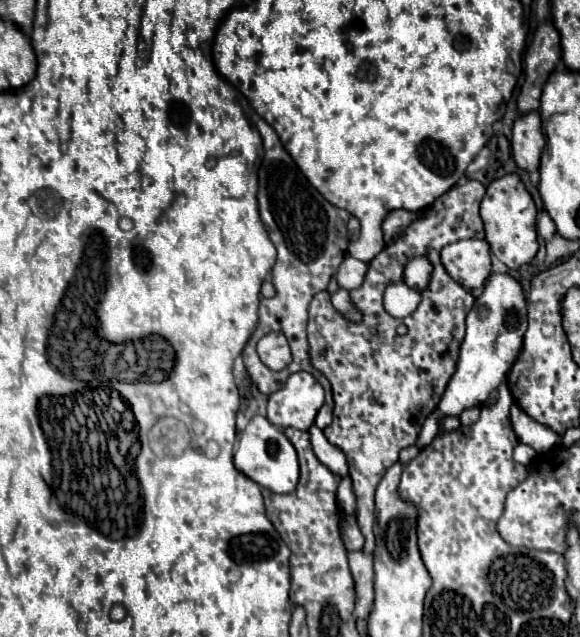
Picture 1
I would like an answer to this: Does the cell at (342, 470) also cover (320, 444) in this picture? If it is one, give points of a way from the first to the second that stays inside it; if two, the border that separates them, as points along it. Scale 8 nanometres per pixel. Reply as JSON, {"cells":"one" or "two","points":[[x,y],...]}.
{"cells":"one","points":[[330,455]]}

